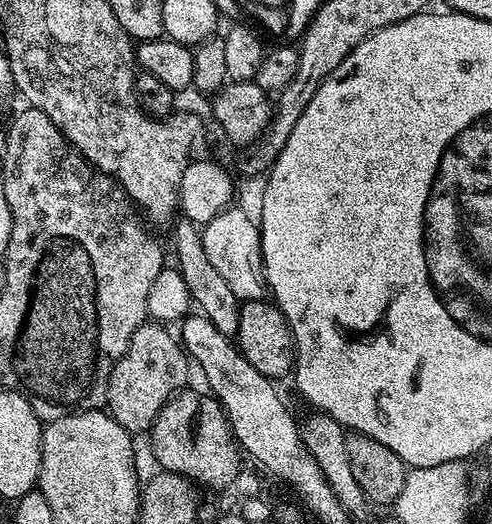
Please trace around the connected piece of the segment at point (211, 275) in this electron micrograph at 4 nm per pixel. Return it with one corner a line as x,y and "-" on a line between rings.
181,216
172,223
172,226
173,250
177,253
175,269
181,273
183,281
187,283
187,292
192,305
206,318
209,318
211,324
215,324
215,328
219,328
219,332
223,332
223,336
236,339
242,299
237,298
235,292
231,292
227,280
223,280
221,273
211,265
211,260
207,256
206,250
203,249
203,240
198,223

